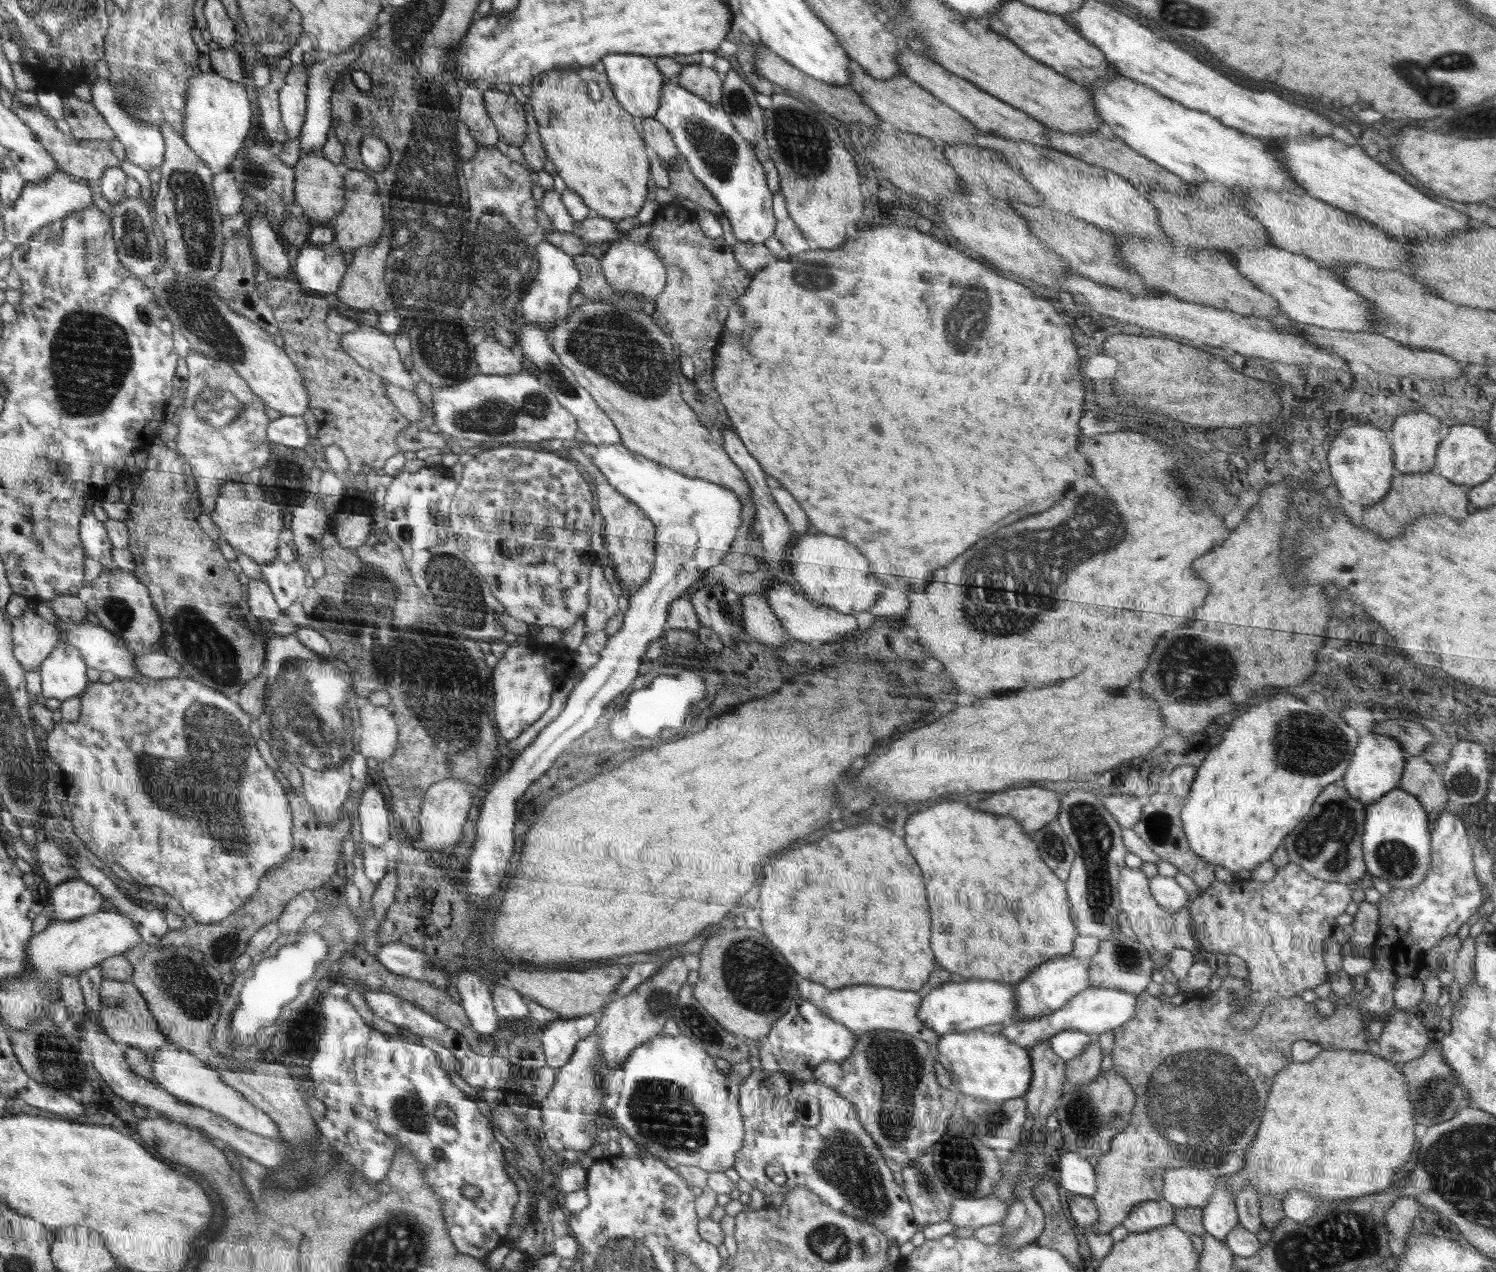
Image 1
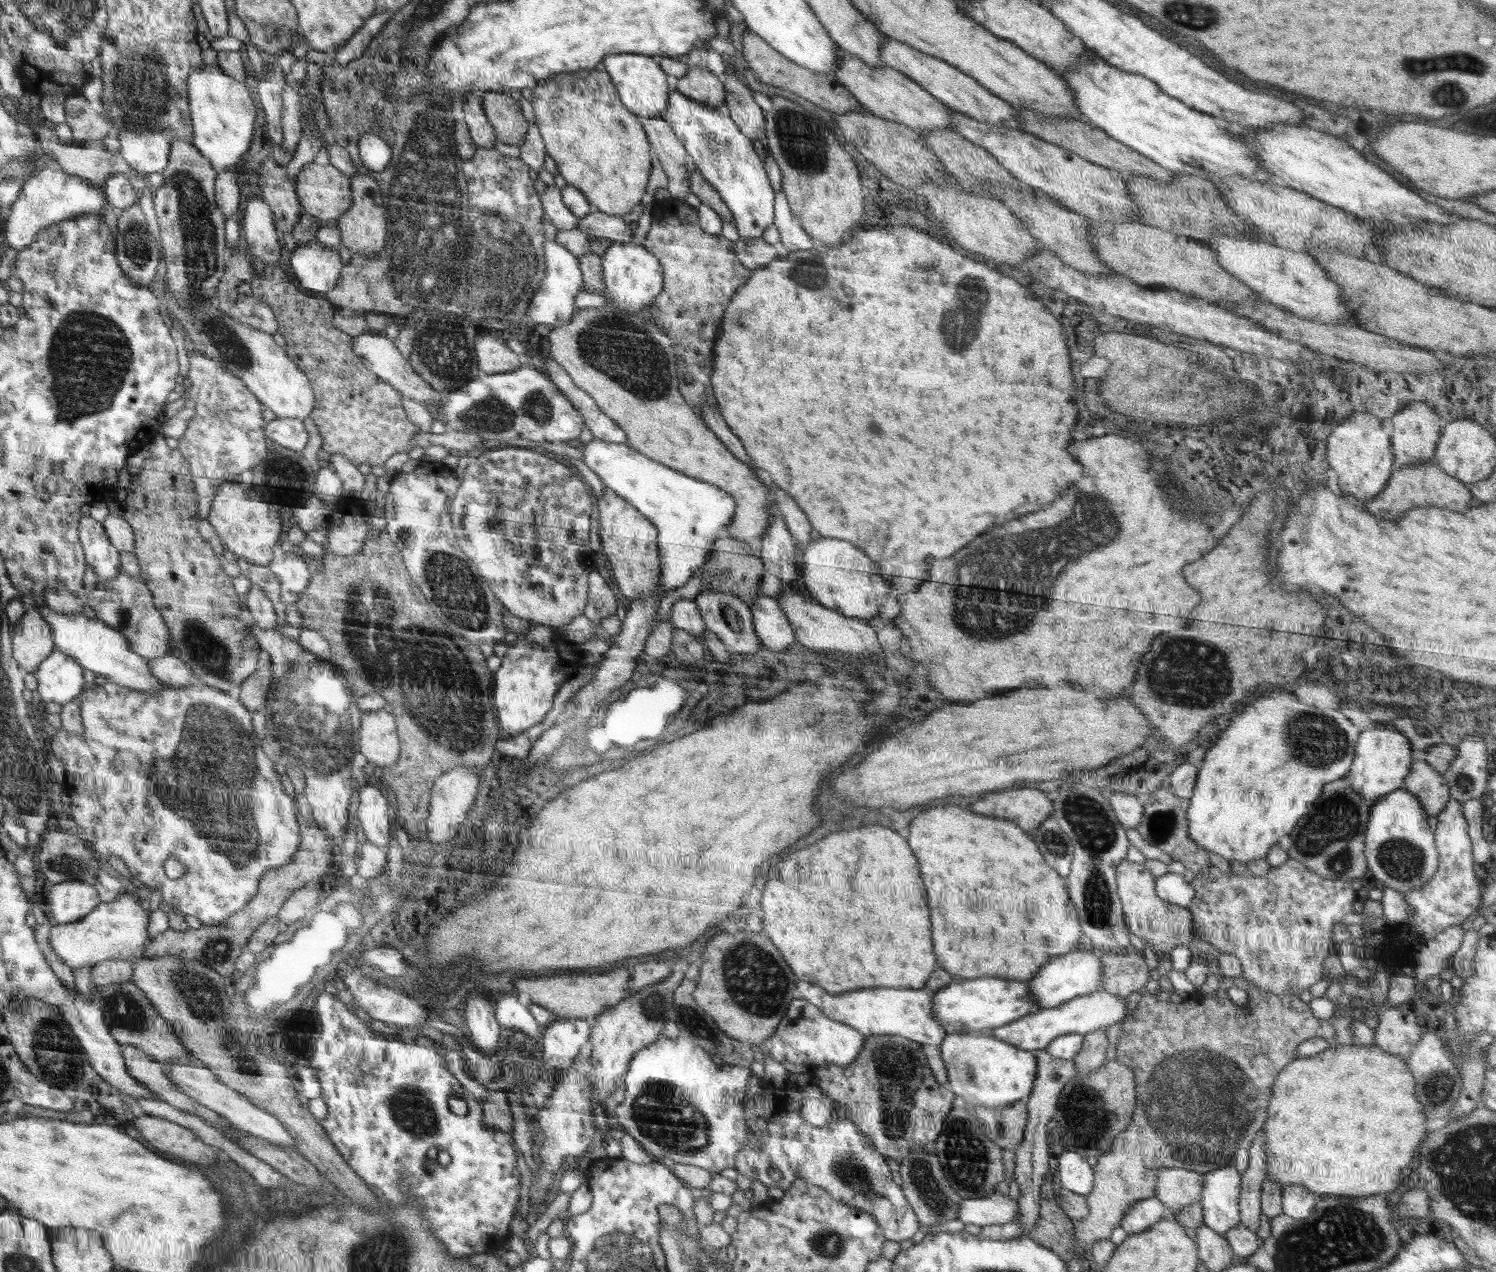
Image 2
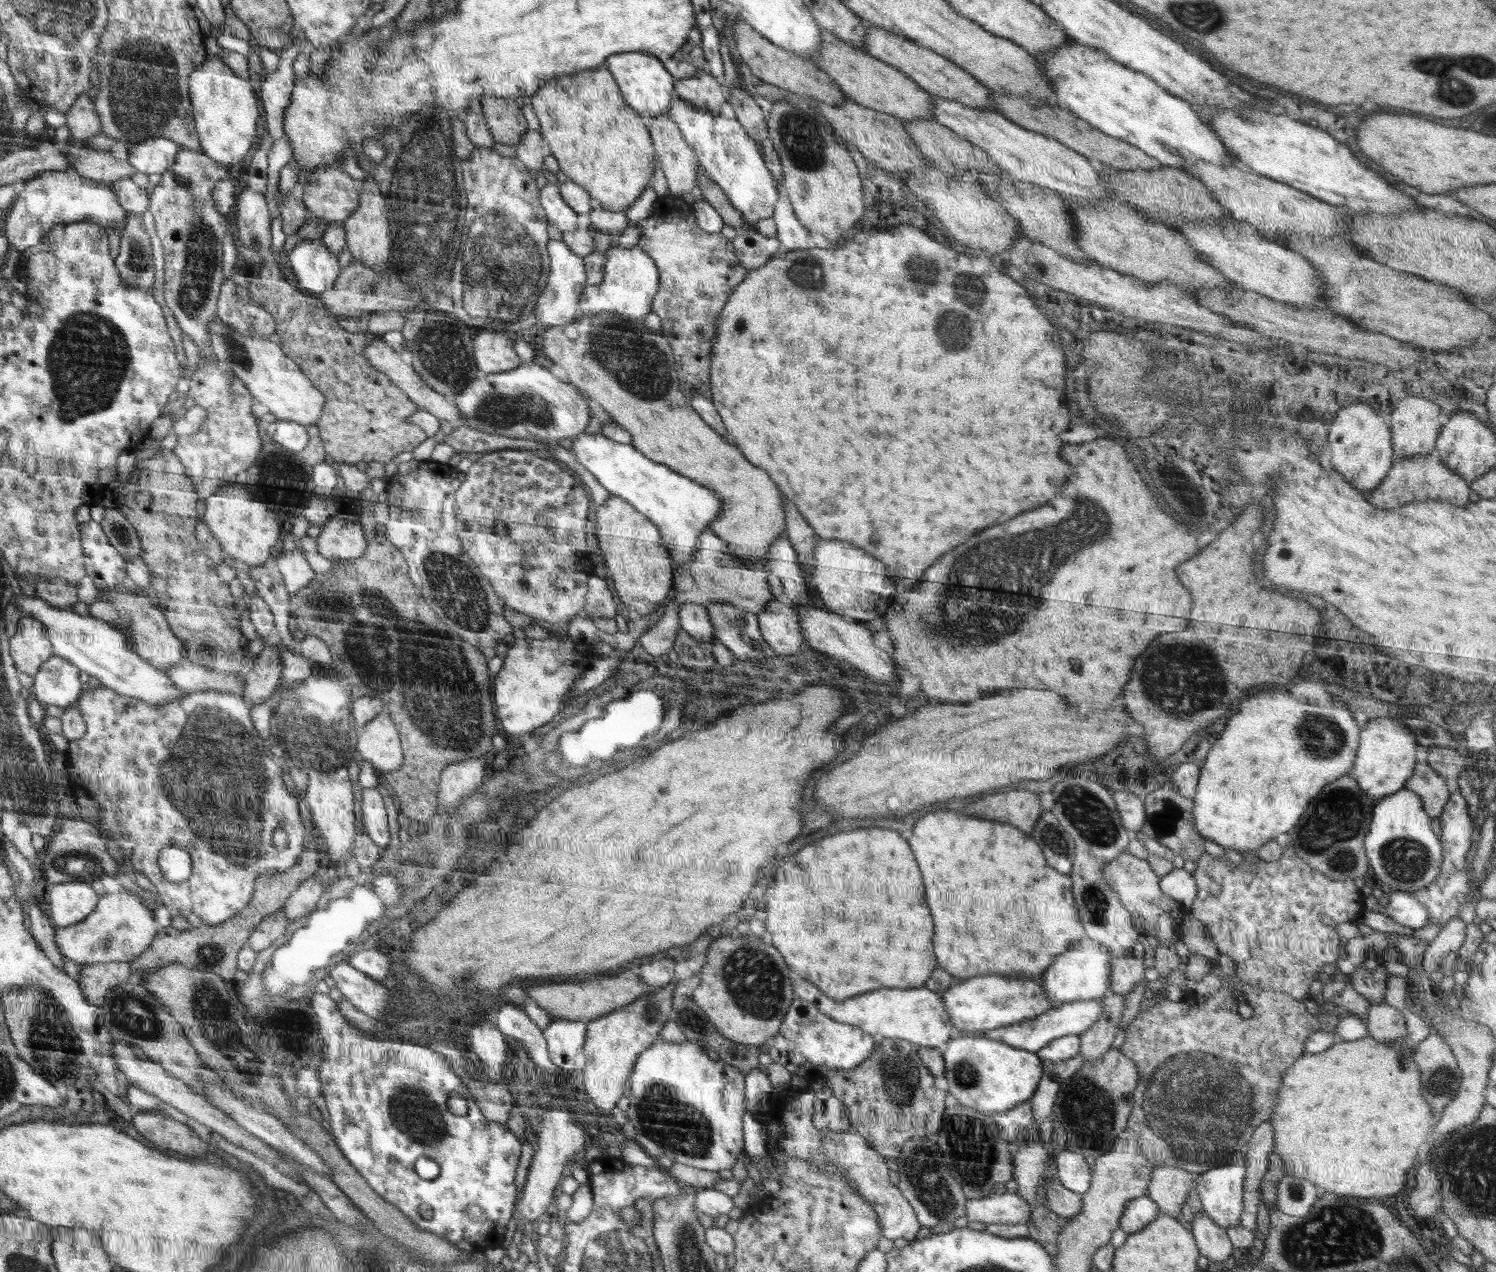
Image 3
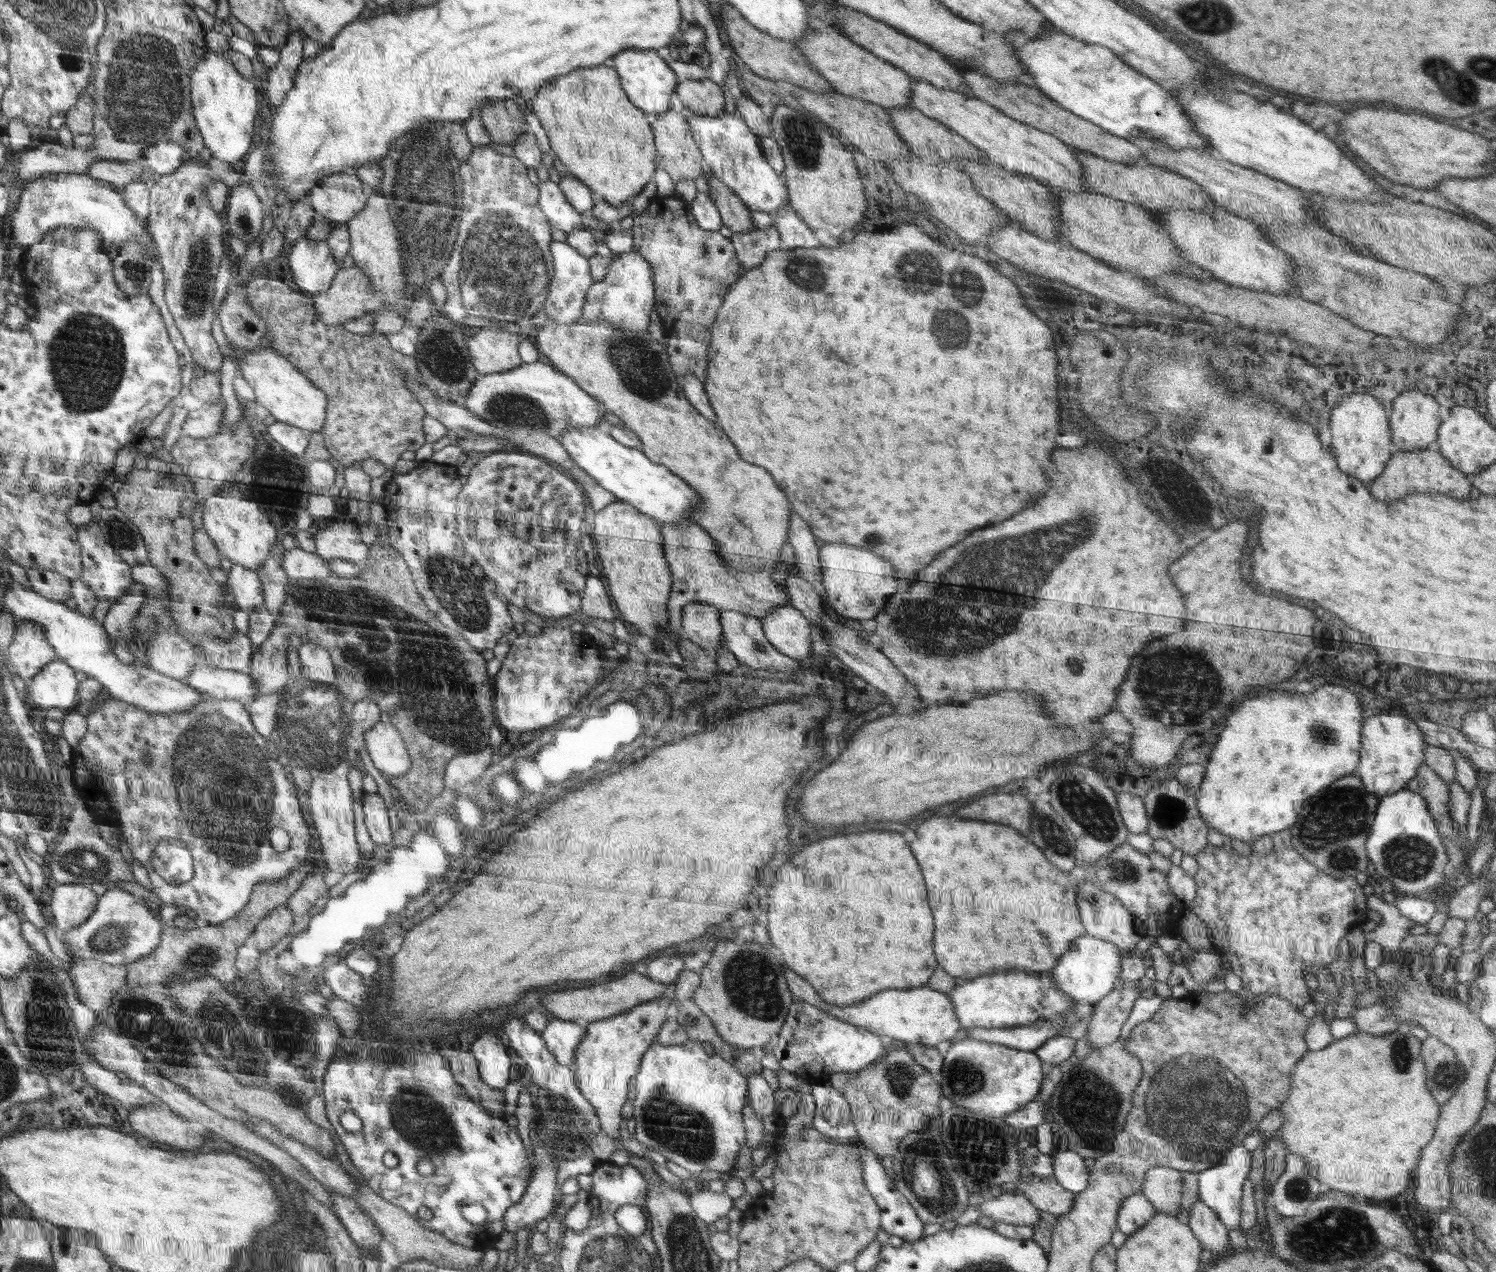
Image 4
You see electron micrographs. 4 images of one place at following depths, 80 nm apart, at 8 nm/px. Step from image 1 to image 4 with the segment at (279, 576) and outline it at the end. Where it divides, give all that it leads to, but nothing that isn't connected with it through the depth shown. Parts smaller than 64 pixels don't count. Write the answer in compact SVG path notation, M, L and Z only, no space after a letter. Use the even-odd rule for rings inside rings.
M299 546L286 551L285 557L280 561L284 572L288 575L290 583L298 580L327 579L335 581L336 576L331 571L328 562L318 557L316 553L304 551Z

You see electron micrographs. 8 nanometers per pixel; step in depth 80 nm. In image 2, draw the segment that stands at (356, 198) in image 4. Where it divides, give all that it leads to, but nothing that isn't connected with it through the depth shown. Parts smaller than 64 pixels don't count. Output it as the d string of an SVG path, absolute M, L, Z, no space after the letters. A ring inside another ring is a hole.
M308 164L298 174L295 180L295 191L301 202L302 212L316 217L320 222L336 220L343 217L352 206L351 179L338 167Z

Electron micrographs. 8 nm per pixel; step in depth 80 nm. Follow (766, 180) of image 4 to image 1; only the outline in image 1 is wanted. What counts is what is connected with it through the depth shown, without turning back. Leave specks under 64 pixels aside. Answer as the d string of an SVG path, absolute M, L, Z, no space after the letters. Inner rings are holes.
M666 79L662 104L654 118L667 128L692 174L718 201L729 218L737 242L762 244L770 238L770 234L774 234L775 214L772 214L772 192L766 186L764 168L752 144L735 129L721 103L709 103Z

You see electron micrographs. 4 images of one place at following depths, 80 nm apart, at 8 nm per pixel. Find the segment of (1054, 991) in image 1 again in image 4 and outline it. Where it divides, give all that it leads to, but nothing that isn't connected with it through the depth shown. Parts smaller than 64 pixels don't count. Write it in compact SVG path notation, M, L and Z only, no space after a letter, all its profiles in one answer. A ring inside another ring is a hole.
M1086 934L1077 938L1050 971L1055 986L1078 1002L1097 1003L1115 989L1121 971L1121 953L1115 944Z

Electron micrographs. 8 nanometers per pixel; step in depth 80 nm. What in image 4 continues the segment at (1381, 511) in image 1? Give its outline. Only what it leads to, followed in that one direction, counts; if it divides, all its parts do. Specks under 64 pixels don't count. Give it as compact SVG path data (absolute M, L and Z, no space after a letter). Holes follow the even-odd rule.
M1433 442L1424 450L1409 450L1408 452L1393 451L1388 459L1384 470L1368 486L1370 494L1380 502L1394 502L1412 496L1413 494L1447 494L1458 500L1469 499L1470 489L1472 488L1472 476L1468 476L1456 470L1440 454L1439 445Z

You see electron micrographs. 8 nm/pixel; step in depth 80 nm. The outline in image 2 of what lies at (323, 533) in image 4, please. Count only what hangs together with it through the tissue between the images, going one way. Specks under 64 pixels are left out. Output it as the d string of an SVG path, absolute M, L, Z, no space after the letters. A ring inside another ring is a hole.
M333 512L328 522L328 543L324 551L332 551L334 554L344 556L360 552L366 544L368 536L368 524L364 516L336 516Z

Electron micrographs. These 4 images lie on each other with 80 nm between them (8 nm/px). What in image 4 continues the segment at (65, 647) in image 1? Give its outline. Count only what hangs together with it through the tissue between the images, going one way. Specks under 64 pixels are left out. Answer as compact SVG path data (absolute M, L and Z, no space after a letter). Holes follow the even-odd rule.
M56 659L32 677L27 697L42 711L44 708L70 708L76 700L76 690L79 688L74 669Z

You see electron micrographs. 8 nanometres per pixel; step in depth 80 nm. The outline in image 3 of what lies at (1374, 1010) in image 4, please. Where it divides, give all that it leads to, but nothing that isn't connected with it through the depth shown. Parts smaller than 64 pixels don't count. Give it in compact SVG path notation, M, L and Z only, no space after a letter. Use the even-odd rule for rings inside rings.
M1370 1004L1368 1019L1364 1022L1372 1039L1380 1043L1394 1043L1409 1039L1404 1015L1389 1004Z

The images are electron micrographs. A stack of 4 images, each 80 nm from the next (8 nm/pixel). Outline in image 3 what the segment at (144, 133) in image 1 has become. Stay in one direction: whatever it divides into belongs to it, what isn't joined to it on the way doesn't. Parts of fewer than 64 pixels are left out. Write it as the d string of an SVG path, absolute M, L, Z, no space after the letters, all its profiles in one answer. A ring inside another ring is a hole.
M151 138L136 146L128 146L128 163L144 174L162 174L176 160L180 146L167 138Z

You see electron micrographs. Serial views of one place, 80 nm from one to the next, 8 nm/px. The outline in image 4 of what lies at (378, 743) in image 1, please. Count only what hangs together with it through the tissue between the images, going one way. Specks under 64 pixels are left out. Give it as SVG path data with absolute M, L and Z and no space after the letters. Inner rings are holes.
M375 722L362 737L370 760L386 777L402 776L411 769L410 752L391 722Z

